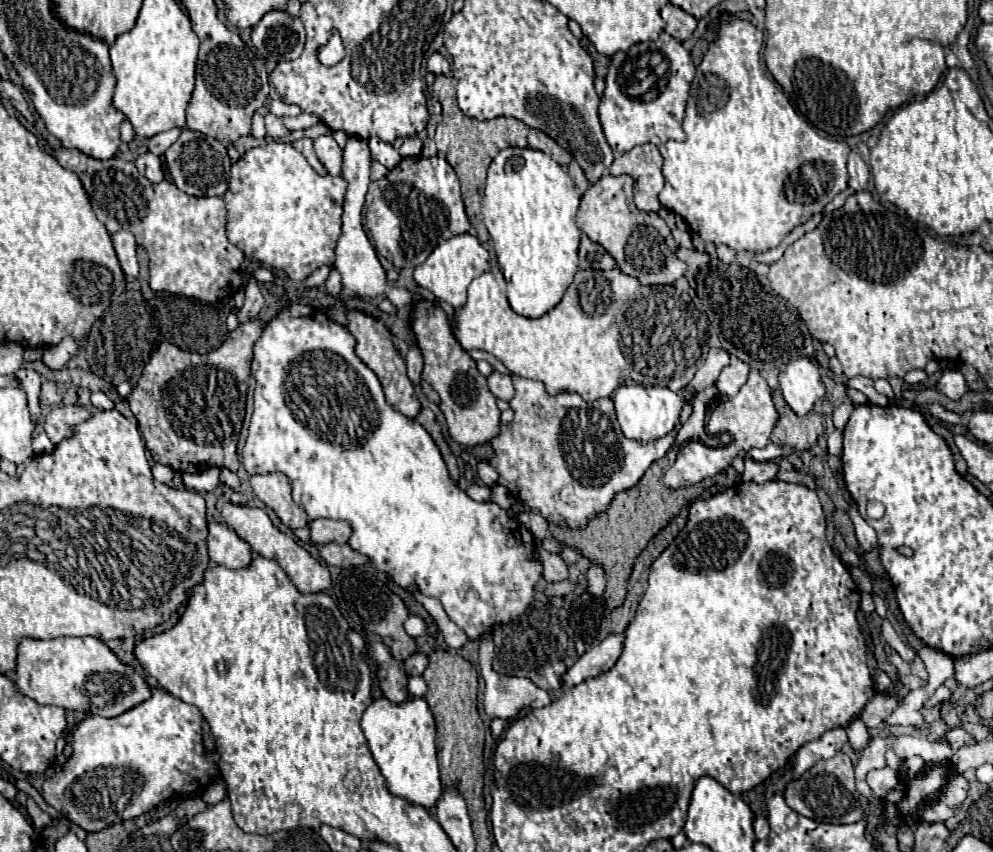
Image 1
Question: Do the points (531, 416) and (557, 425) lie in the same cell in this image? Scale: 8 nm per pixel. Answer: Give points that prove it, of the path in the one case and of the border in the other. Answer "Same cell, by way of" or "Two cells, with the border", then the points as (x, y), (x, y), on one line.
Same cell, by way of (544, 424)

